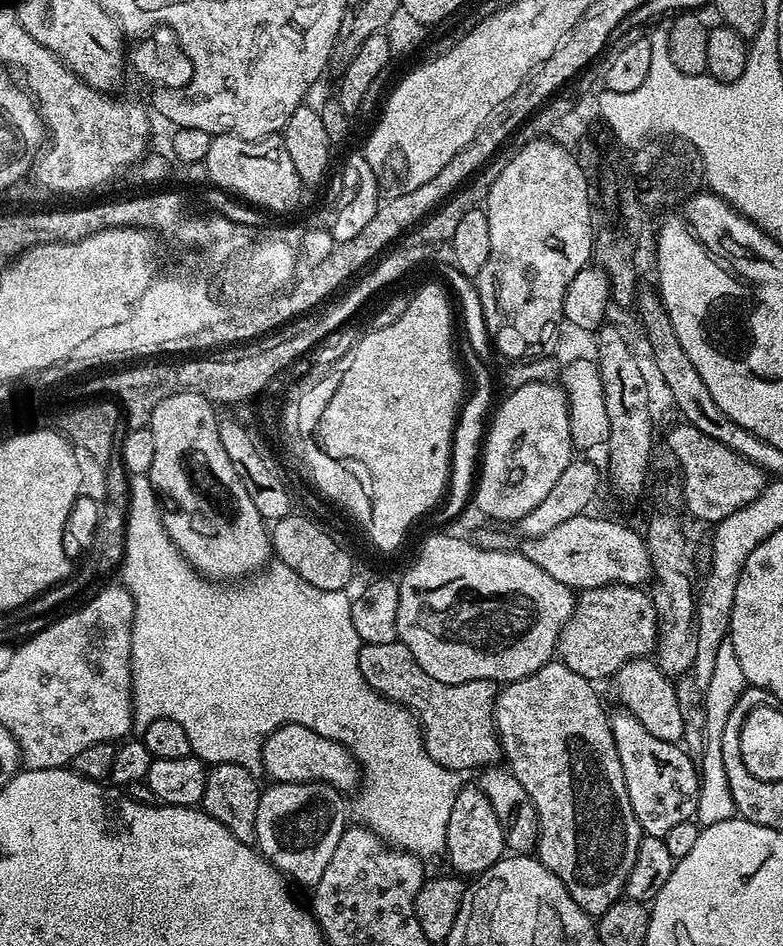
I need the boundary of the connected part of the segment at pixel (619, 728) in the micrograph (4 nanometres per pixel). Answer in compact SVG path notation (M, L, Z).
M616 710L611 713L612 733L622 762L622 774L626 778L626 794L630 794L630 806L634 806L634 818L638 818L641 833L646 836L664 837L678 822L686 822L696 815L698 794L700 793L700 773L698 764L684 751L679 743L662 738L654 738L638 718L629 712Z

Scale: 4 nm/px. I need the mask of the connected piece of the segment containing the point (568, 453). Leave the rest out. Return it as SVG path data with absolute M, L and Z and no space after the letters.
M556 382L535 383L509 391L495 409L482 444L482 463L474 484L474 504L492 520L518 522L546 494L566 466L574 463L568 399Z

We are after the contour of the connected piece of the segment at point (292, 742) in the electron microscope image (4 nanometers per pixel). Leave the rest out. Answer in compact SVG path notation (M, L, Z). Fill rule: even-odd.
M283 724L278 730L264 737L260 763L263 771L268 771L272 775L271 779L278 784L316 781L337 788L341 794L348 794L362 780L362 769L350 754L350 750L346 750L346 746L322 734L314 734L314 730L301 724Z

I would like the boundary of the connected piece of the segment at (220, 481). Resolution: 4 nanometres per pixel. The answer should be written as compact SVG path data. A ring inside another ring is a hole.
M183 390L162 398L154 406L150 425L154 434L154 462L150 462L147 478L162 505L164 528L180 555L201 576L213 582L232 582L269 563L273 555L272 541L266 521L258 514L254 502L250 502L250 494L246 494L246 486L242 486L242 478L234 470L234 462L226 458L226 450L218 438L220 420L212 408L215 408L213 401L202 394Z

